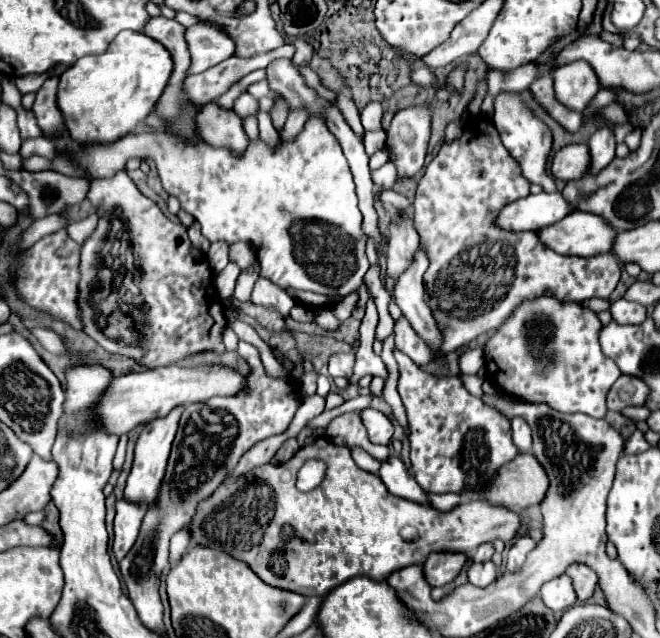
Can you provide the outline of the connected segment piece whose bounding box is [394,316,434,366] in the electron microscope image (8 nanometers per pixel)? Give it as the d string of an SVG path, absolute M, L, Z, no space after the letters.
M400 316L394 322L394 342L396 342L396 348L406 356L410 356L418 366L426 366L428 362L434 360L428 344L414 332L414 328L404 316Z

